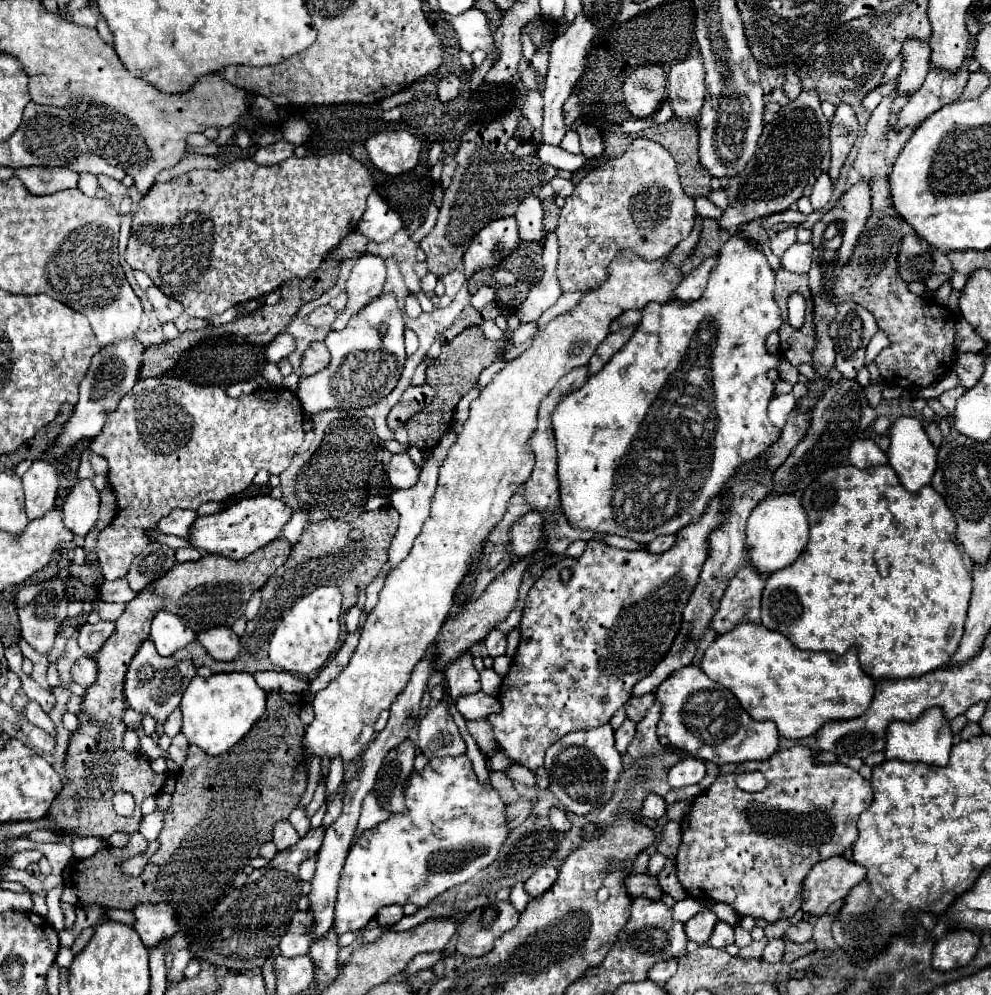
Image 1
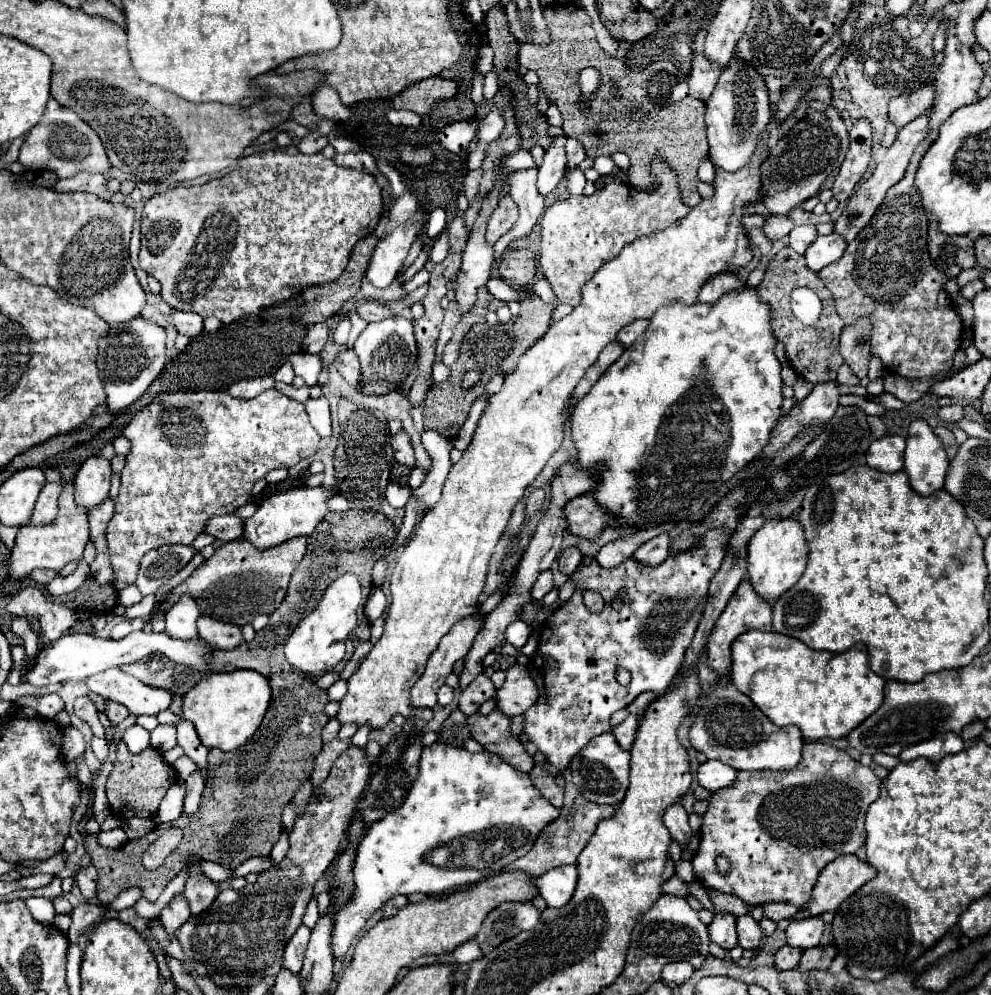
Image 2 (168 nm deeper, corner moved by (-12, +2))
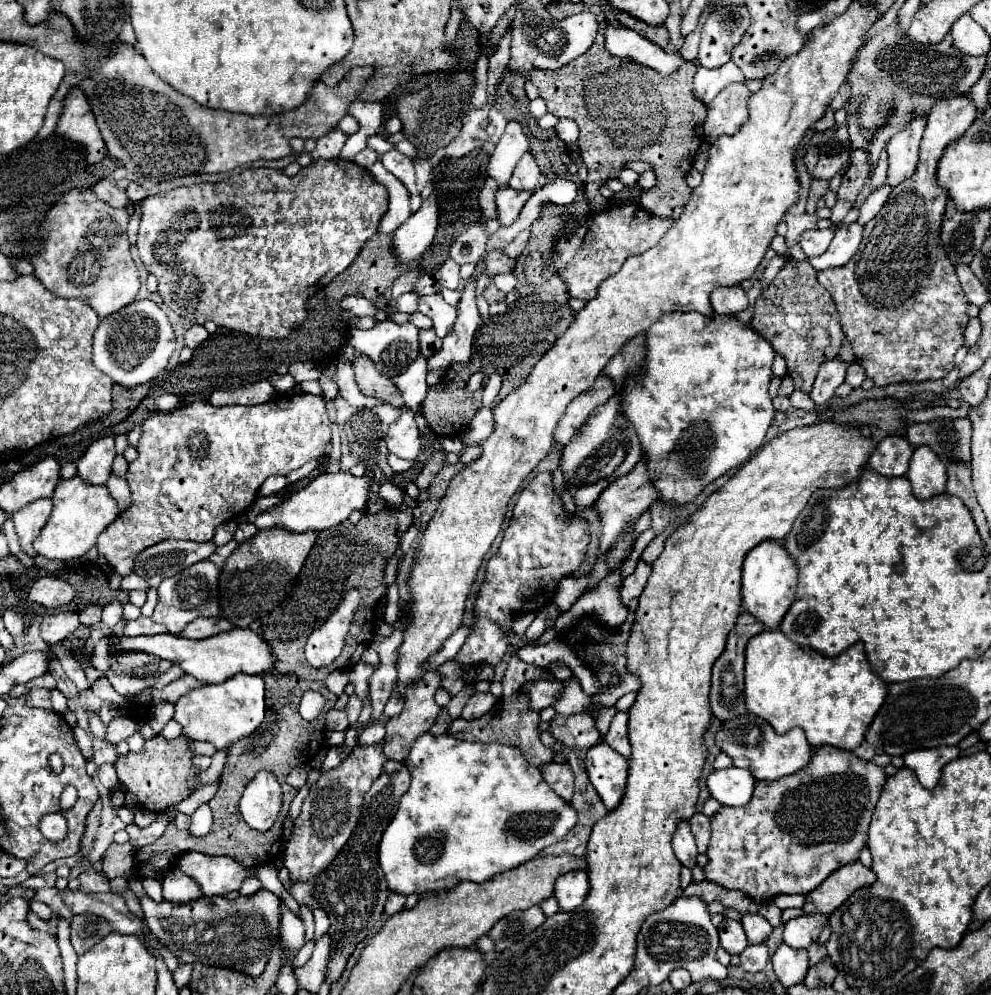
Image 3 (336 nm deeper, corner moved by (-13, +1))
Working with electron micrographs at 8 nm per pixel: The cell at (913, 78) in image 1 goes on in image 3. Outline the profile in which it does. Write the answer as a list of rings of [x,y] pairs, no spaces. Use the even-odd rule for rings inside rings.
[[[914,114],[914,118],[900,130],[894,138],[890,138],[888,150],[888,178],[890,186],[900,184],[902,180],[910,178],[918,164],[918,144],[926,126],[926,114]]]

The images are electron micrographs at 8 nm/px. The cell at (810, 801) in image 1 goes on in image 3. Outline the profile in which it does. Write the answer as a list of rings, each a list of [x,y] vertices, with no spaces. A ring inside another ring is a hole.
[[[828,744],[814,748],[812,754],[814,758],[810,760],[810,766],[806,766],[806,770],[800,770],[798,774],[794,774],[794,778],[782,778],[774,784],[774,788],[770,788],[772,802],[770,806],[766,806],[766,814],[766,782],[756,782],[752,796],[754,800],[760,800],[762,806],[722,806],[716,814],[712,814],[712,838],[706,852],[708,864],[704,866],[706,880],[718,882],[720,886],[726,886],[730,890],[742,890],[750,900],[764,904],[778,894],[806,896],[836,868],[858,860],[860,850],[866,846],[872,810],[886,784],[886,772],[874,762],[860,760],[852,752]]]

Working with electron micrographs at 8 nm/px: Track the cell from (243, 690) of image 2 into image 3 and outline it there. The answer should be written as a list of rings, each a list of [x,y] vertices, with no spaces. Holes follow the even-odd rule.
[[[236,674],[222,684],[206,684],[190,690],[176,702],[174,720],[190,740],[212,742],[216,750],[226,750],[234,742],[250,736],[264,720],[264,678],[260,674]]]

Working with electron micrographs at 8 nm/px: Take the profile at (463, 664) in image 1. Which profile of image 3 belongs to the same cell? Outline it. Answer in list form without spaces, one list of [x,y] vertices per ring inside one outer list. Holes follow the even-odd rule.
[[[474,692],[468,698],[468,702],[466,702],[464,710],[462,710],[462,718],[464,720],[474,720],[474,718],[484,716],[496,704],[496,700],[498,698],[492,692]]]

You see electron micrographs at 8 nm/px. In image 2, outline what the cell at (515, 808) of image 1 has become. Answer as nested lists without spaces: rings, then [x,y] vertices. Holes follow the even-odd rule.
[[[535,765],[535,769],[529,775],[531,775],[533,785],[543,793],[543,797],[547,797],[553,805],[557,805],[561,809],[565,791],[563,791],[563,787],[557,785],[553,773],[547,767],[543,767],[543,765]]]

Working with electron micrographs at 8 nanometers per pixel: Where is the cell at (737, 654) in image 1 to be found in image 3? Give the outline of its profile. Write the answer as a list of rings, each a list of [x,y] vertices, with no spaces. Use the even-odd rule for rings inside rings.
[[[764,630],[762,634],[754,636],[748,642],[744,686],[746,686],[744,696],[746,696],[748,710],[762,716],[778,734],[784,734],[790,728],[798,726],[806,732],[810,746],[832,744],[842,750],[854,750],[864,740],[864,734],[874,714],[878,712],[878,708],[882,706],[888,694],[888,684],[882,682],[870,670],[862,642],[852,644],[848,650],[844,650],[836,658],[828,658],[828,656],[818,654],[816,650],[798,646],[796,642],[782,636],[782,632],[778,630]]]

